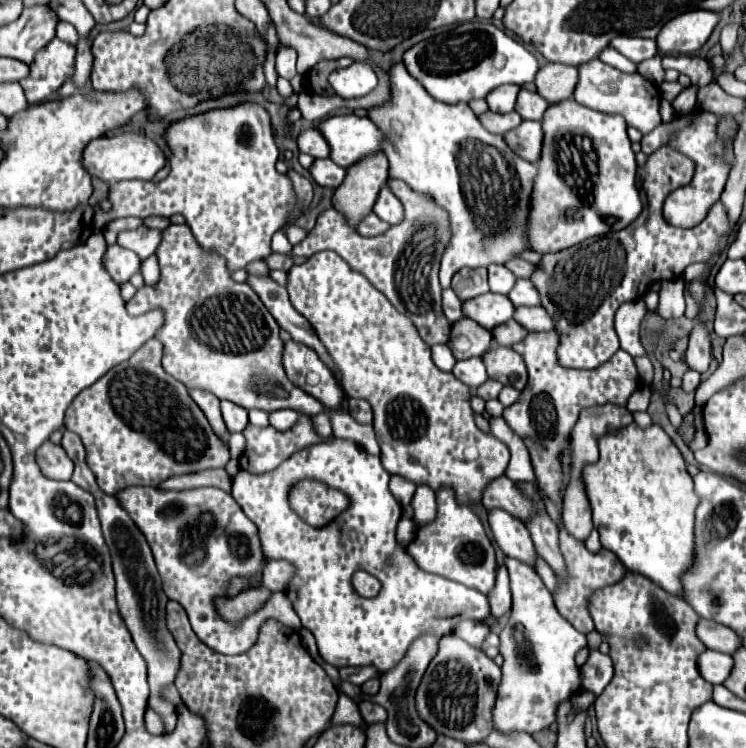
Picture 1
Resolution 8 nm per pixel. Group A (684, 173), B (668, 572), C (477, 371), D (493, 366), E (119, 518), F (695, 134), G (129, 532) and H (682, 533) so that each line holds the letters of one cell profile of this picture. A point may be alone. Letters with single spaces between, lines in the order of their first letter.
A
B H
C
D
E G
F

